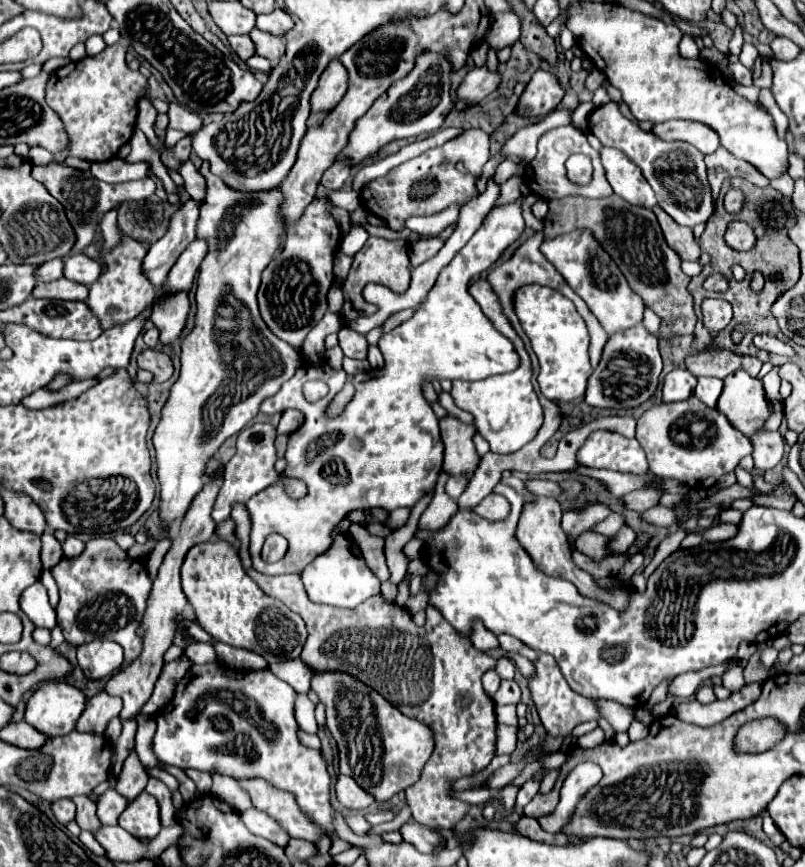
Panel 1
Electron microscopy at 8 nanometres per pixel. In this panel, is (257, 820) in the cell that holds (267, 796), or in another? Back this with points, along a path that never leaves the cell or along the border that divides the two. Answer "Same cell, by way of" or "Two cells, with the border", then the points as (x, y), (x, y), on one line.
Two cells, with the border (253, 806), (260, 811), (265, 811), (273, 820), (276, 820), (277, 824), (280, 824), (280, 827), (288, 833), (289, 838)

